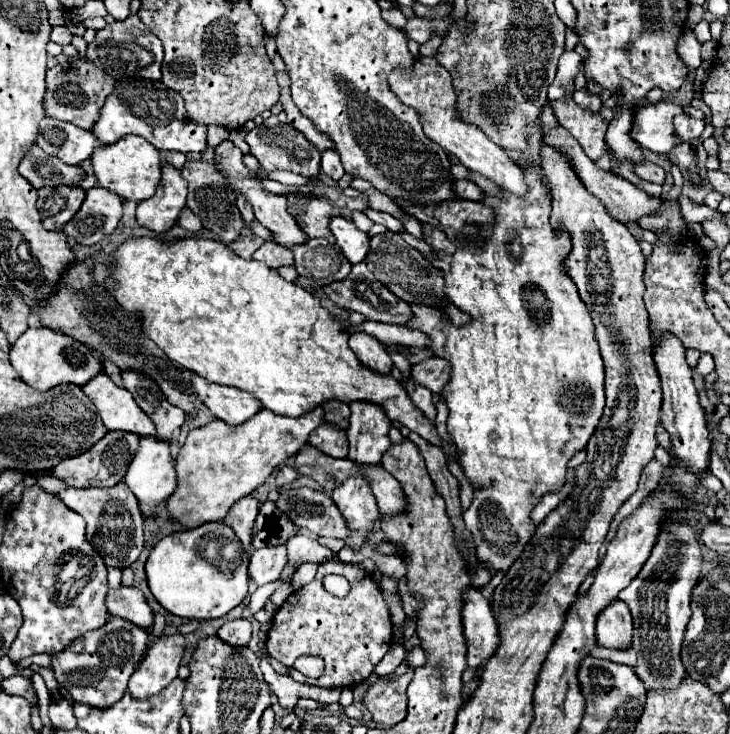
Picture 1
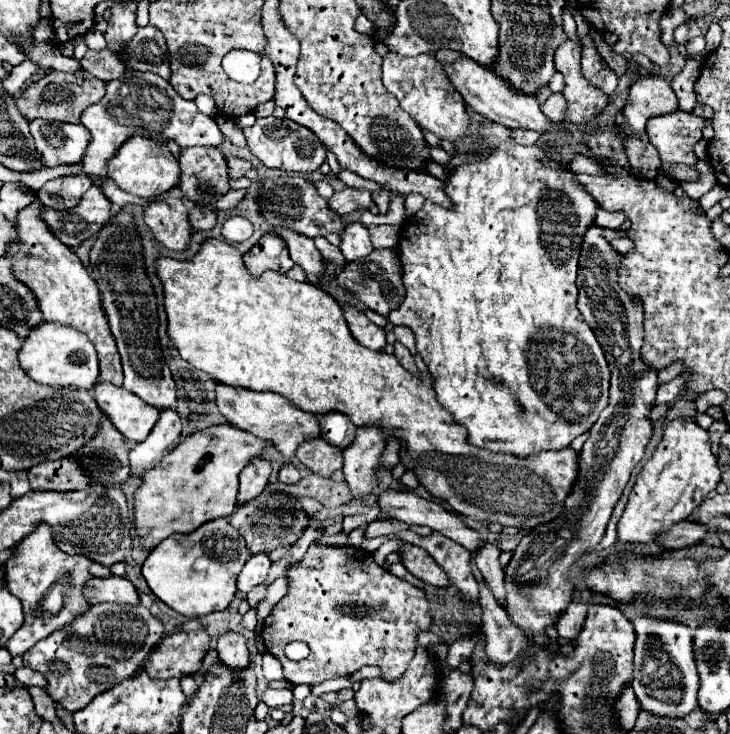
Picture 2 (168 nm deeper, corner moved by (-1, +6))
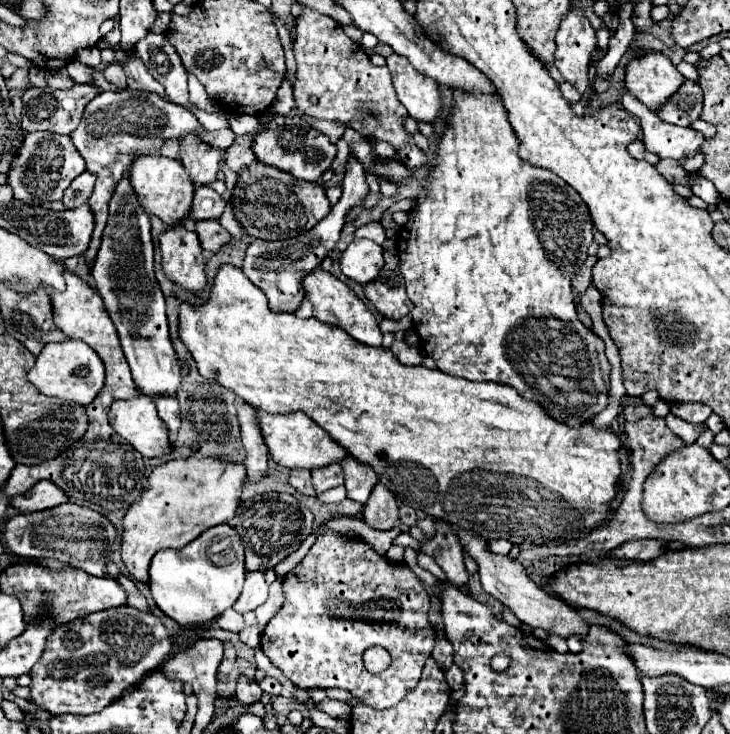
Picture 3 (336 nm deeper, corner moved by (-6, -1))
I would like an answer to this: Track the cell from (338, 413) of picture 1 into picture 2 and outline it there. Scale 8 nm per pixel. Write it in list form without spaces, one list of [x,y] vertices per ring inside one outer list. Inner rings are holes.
[[[331,411],[331,413],[319,415],[317,419],[319,419],[319,427],[321,427],[321,437],[327,439],[331,445],[345,449],[355,439],[357,427],[343,413]]]

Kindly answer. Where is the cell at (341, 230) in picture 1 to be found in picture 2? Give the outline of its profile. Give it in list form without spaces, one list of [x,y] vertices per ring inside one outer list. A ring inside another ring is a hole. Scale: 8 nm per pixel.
[[[347,223],[345,231],[341,233],[341,253],[347,261],[357,261],[373,251],[369,241],[369,231],[361,223]]]

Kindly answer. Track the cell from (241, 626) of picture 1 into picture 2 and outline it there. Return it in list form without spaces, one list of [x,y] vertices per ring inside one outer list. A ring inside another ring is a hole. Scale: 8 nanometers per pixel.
[[[227,631],[217,639],[217,653],[219,653],[219,659],[227,667],[233,667],[235,671],[249,665],[247,639],[239,631]]]

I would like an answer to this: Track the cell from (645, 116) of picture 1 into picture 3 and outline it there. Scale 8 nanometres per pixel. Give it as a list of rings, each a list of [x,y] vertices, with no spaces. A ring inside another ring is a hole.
[[[646,52],[626,64],[626,88],[650,110],[656,110],[678,90],[684,76],[662,52]]]

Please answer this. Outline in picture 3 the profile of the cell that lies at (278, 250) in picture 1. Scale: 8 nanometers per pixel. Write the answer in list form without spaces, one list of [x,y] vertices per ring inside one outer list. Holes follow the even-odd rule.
[[[350,152],[348,162],[346,162],[346,176],[342,182],[342,196],[332,206],[330,214],[324,220],[320,220],[310,232],[300,234],[298,238],[288,238],[280,242],[252,240],[252,244],[246,250],[242,272],[248,276],[248,280],[254,286],[258,286],[266,294],[272,312],[296,312],[300,308],[302,300],[306,298],[302,278],[310,274],[312,270],[316,270],[322,264],[322,260],[328,256],[328,252],[336,246],[348,210],[352,206],[358,206],[366,194],[368,194],[368,184],[364,178],[364,166]]]

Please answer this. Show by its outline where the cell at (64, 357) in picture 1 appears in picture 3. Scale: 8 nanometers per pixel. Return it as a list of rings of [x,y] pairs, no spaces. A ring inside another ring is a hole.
[[[68,338],[62,344],[44,346],[42,354],[36,358],[34,368],[28,372],[28,380],[46,396],[88,406],[104,386],[104,364],[88,344]]]

